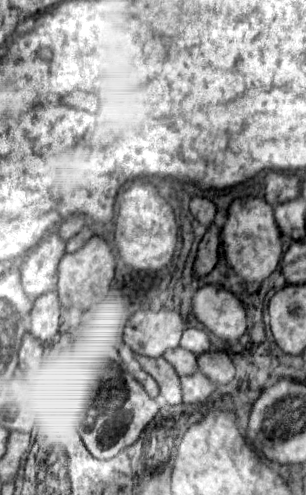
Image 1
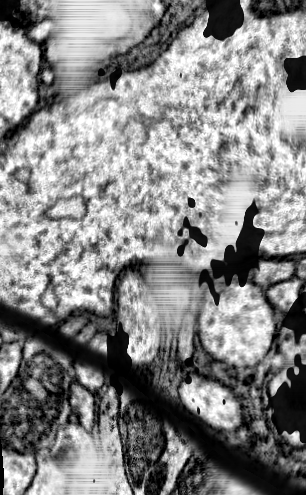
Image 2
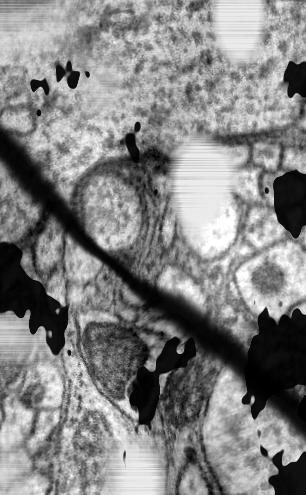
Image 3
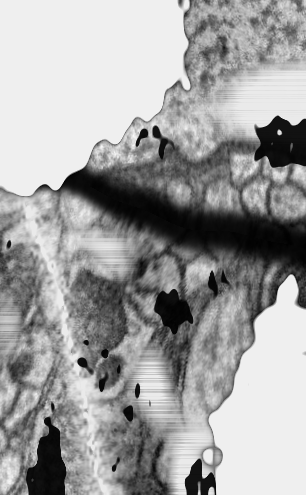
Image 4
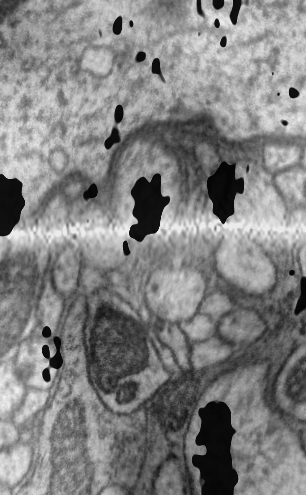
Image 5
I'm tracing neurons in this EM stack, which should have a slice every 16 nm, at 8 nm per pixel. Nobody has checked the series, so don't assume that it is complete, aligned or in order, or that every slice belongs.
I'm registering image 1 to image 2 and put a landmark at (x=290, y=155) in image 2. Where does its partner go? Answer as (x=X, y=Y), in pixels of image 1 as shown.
(x=295, y=65)

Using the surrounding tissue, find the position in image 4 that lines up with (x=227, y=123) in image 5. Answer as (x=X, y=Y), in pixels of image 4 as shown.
(x=193, y=138)

